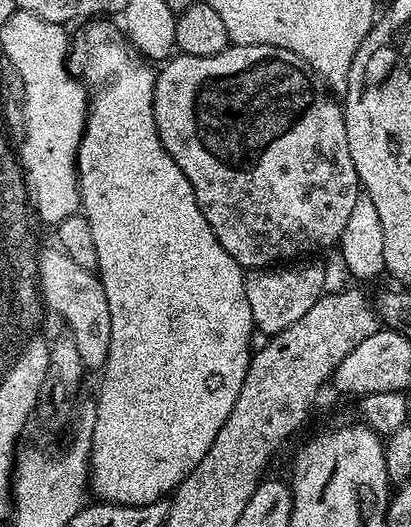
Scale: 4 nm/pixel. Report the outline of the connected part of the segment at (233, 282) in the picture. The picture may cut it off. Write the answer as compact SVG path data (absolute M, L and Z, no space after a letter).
M98 17L93 21L83 22L79 27L82 28L76 33L73 32L72 42L70 44L70 54L68 56L70 73L75 77L81 76L91 88L93 88L92 86L98 87L98 92L96 92L95 95L93 92L92 102L89 104L86 117L86 130L82 132L82 140L78 146L78 161L76 164L78 169L78 188L82 194L81 210L84 212L88 224L91 226L93 239L96 240L96 257L98 258L98 270L96 274L98 280L104 285L104 297L108 297L108 313L112 316L112 345L108 345L108 361L102 366L100 372L102 384L98 387L98 403L95 402L93 404L94 432L92 433L92 441L90 442L90 482L88 487L93 494L95 491L95 493L99 495L99 497L97 497L99 500L107 503L122 504L124 506L146 506L149 503L157 503L165 500L171 492L177 489L177 487L186 480L186 475L192 473L192 469L196 469L200 465L200 461L204 461L204 453L208 453L208 449L212 449L212 441L216 441L216 433L220 433L220 425L224 425L224 421L228 421L228 417L232 413L232 405L236 405L236 397L240 397L240 385L244 385L244 377L250 368L250 356L252 354L250 338L252 338L253 335L256 335L256 328L254 326L251 306L248 305L244 269L226 252L224 245L220 245L220 241L216 241L216 233L212 233L212 229L208 225L204 213L200 213L200 205L196 201L196 193L192 193L192 185L188 181L188 177L184 177L184 173L180 173L180 165L176 165L176 161L172 161L172 157L168 157L168 153L164 149L164 145L158 136L156 117L154 116L155 68L151 66L151 64L139 54L137 48L129 42L124 34L123 28L119 26L117 22L114 24L114 21L111 21L109 18Z

